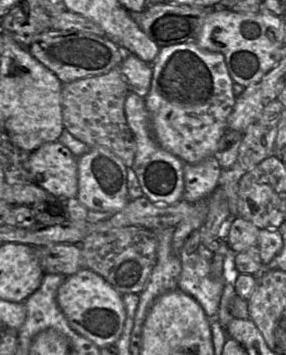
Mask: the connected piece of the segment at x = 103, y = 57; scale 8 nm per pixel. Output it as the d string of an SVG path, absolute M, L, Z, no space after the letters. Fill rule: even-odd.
M49 29L28 40L19 40L19 43L26 47L36 60L52 71L63 84L105 74L119 66L125 57L123 49L109 38L74 29Z

